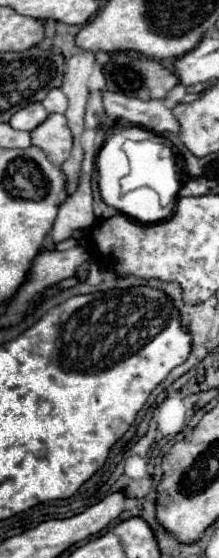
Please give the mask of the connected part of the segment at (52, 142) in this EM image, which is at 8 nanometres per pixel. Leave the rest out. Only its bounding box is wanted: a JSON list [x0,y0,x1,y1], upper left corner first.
[31,114,71,166]

